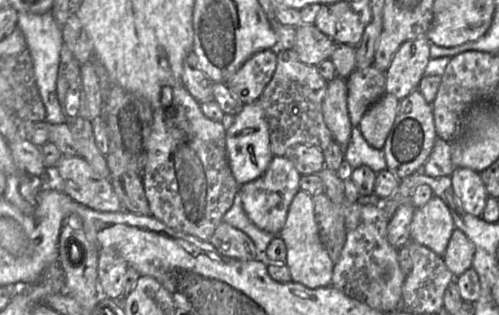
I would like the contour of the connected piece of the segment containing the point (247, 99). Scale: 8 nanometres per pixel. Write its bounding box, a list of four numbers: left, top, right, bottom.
[225,49,277,104]

